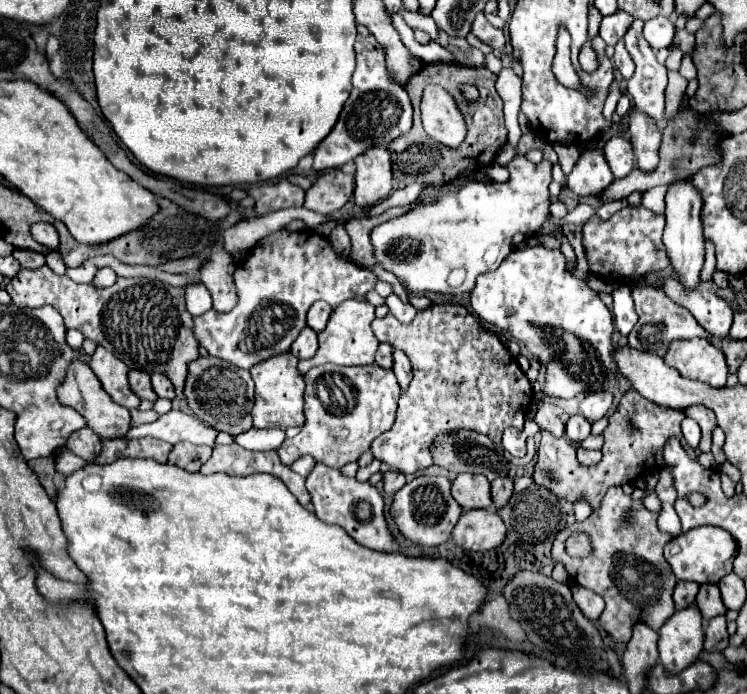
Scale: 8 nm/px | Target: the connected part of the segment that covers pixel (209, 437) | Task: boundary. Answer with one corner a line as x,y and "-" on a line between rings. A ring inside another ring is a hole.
170,410
168,414
160,416
156,422
132,428
124,438
136,439
146,436
160,438
170,444
178,444
182,440
188,440
192,444
206,444
214,446
214,440
218,436
218,430
206,426
202,420
180,412
180,410

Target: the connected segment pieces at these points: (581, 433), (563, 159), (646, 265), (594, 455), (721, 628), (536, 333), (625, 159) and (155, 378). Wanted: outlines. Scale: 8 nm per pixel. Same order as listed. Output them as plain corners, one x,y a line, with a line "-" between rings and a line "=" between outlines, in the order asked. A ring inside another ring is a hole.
580,414
570,416
570,420
566,422
566,436
572,442
580,442
580,440
588,438
588,434
590,434
590,422
584,420
584,416
580,416
=
554,144
554,150
558,154
558,162
562,166
562,172
568,176
570,170
572,170
572,166
576,164
576,160
580,156
578,146
574,146
574,144
=
626,206
610,220
600,220
598,216
590,218
582,230
582,246
590,272
612,282
616,280
620,286
632,286
640,282
644,274
664,270
668,266
668,256
662,244
662,230
664,216
644,206
=
578,448
578,462
580,462
580,464
592,466
592,464
596,464
600,458
602,458
602,452
600,452
600,450
584,450
584,448
=
716,616
706,624
706,640
704,640
704,650
714,650
720,642
728,640
726,632
726,618
=
528,246
524,250
510,252
496,270
492,270
476,280
476,288
470,294
470,304
472,304
472,310
478,314
478,318
484,324
494,326
502,332
508,330
536,358
542,360
542,364
546,366
546,384
542,390
544,394
572,398
582,392
594,392
596,388
604,388
604,386
608,388
614,384
616,370
610,360
610,352
614,348
614,344
610,340
610,336
614,332
614,322
612,322
610,310
598,298
598,294
594,290
590,290
574,274
568,274
564,270
564,266
566,266
566,258
560,250
548,250
544,246
-
548,336
556,338
556,342
558,342
558,338
562,340
564,336
568,336
576,342
576,346
572,344
572,346
568,346
568,350
554,350
552,344
548,342
550,340
=
612,136
604,146
606,162
614,174
614,178
624,178
634,168
634,156
632,156
632,144
624,136
=
152,374
152,388
158,394
158,398
174,398
174,386
164,374

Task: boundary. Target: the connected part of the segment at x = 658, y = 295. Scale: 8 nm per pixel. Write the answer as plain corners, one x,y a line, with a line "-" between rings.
636,284
632,288
632,296
634,296
636,312
640,316
634,330
628,334
628,344
632,348
642,350
642,352
650,352
656,356
664,356
670,342
674,342
674,340
682,340
682,338
710,340
710,334
704,328
700,328
700,324
692,318
692,314
686,308
680,308
680,304
672,302
662,290
654,288
654,286
646,286
646,284

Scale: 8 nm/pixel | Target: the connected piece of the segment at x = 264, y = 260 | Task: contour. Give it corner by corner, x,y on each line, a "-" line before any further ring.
314,230
306,232
274,232
266,238
262,238
254,248
252,254
248,254
242,262
238,262
238,268
234,272
234,282
238,288
238,304
232,312
220,314
220,312
206,312
198,318
194,318
194,334
200,346
208,350
210,356
228,360
236,364
238,368
248,370
252,364
262,362
270,356
288,352
292,342
296,340
298,332
306,326
306,312
316,300
326,300
332,308
342,304
348,298
364,296
376,286
376,276
366,270
358,268
346,260
342,260
330,246
328,238
316,234

